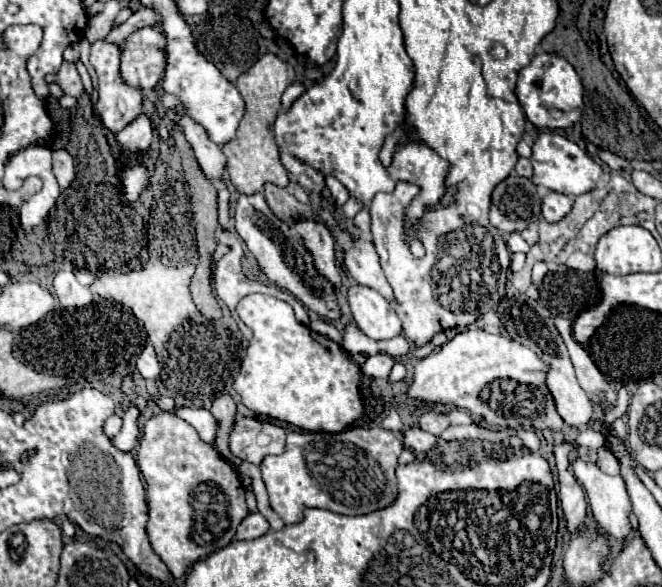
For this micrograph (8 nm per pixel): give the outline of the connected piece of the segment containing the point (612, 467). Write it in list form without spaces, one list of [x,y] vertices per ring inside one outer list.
[[[606,446],[598,450],[597,465],[603,472],[609,475],[619,474],[620,467],[618,461],[616,460],[614,455],[610,453]]]

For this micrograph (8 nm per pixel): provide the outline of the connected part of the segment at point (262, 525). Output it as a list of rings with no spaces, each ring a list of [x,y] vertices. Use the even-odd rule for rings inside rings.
[[[248,513],[242,519],[242,523],[238,525],[236,539],[238,541],[242,541],[242,539],[256,539],[256,537],[264,535],[268,529],[270,529],[270,525],[268,525],[264,515],[260,515],[260,513]]]

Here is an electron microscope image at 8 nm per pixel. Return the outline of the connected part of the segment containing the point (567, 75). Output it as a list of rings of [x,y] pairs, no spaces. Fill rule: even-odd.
[[[554,53],[536,55],[530,65],[520,71],[516,97],[530,123],[534,123],[538,129],[564,129],[582,117],[582,81],[574,67]],[[542,89],[548,89],[544,97]]]

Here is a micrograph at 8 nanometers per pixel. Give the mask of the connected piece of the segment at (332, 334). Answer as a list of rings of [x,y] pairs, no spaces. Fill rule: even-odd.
[[[312,319],[310,329],[320,333],[320,335],[324,335],[324,337],[328,337],[328,339],[332,339],[332,341],[336,341],[336,343],[342,343],[340,331],[330,321],[326,321],[326,319]]]

